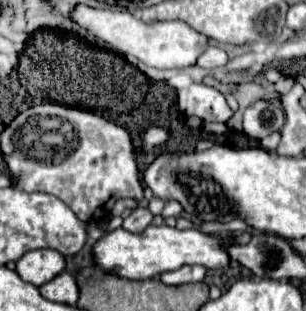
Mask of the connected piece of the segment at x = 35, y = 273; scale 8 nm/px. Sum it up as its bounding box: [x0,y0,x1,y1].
[17,250,65,286]

